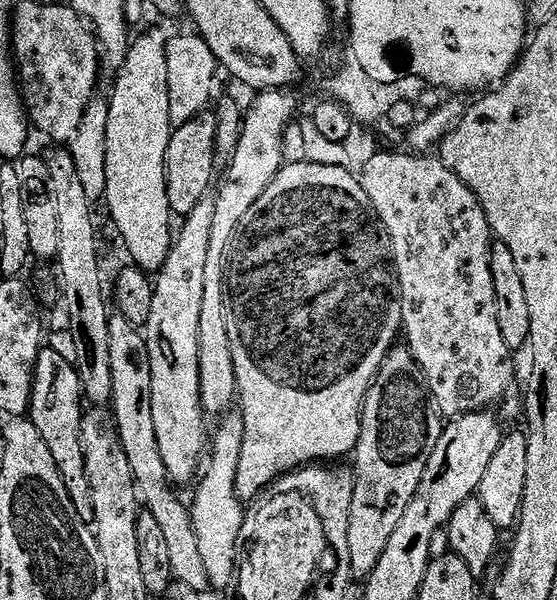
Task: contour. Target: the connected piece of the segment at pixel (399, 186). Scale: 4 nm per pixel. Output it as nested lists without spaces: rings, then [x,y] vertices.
[[[379,151],[365,167],[359,178],[363,191],[367,191],[367,199],[373,205],[373,212],[377,213],[381,222],[386,225],[390,233],[391,243],[394,244],[394,265],[397,268],[399,287],[401,288],[401,328],[404,344],[409,346],[411,355],[417,360],[417,368],[423,378],[430,398],[437,406],[437,412],[442,418],[452,419],[462,417],[465,413],[476,413],[488,410],[489,405],[501,401],[513,389],[513,361],[507,343],[503,343],[503,334],[499,332],[497,318],[497,296],[495,283],[491,279],[491,251],[495,238],[489,228],[489,220],[479,203],[477,196],[461,181],[461,176],[448,169],[440,159],[433,155],[418,155],[413,151]]]

